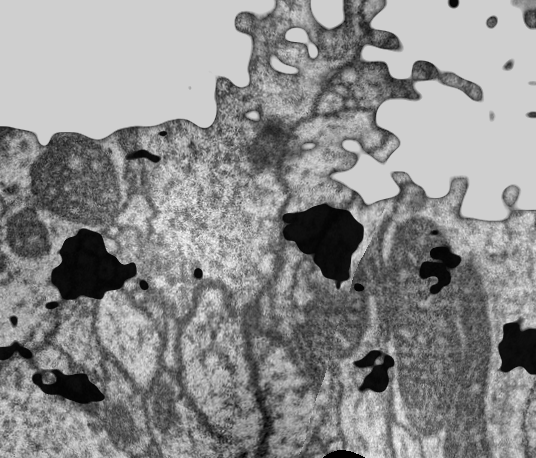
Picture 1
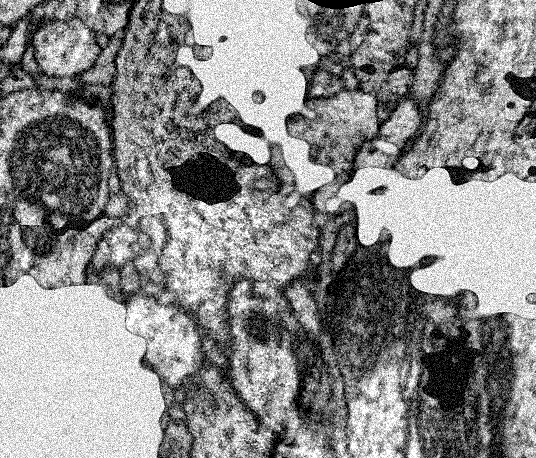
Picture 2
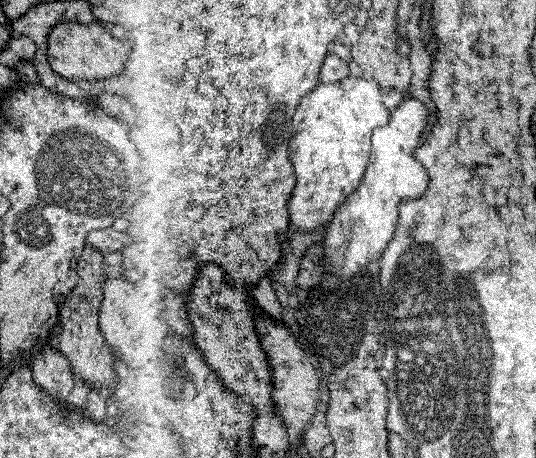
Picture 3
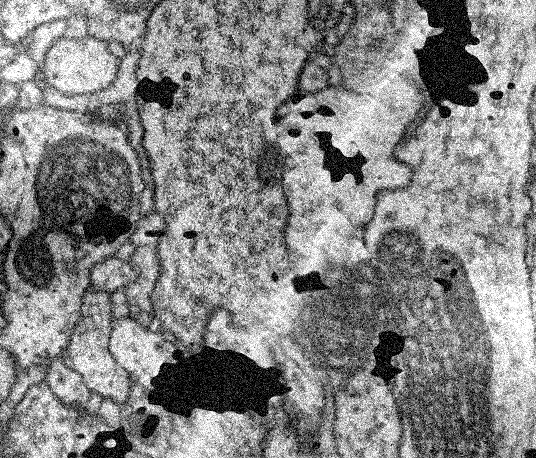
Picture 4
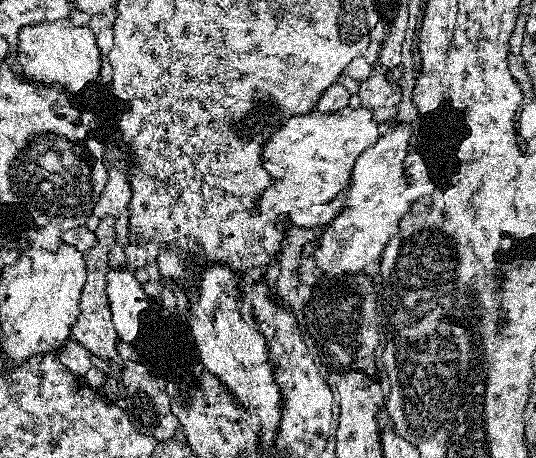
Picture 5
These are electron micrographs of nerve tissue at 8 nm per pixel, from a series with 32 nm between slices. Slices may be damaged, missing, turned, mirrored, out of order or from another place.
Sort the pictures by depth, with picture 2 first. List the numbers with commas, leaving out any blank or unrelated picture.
2, 4, 3, 1, 5

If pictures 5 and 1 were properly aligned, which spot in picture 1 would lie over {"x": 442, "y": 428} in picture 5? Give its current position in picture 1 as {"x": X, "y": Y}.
{"x": 443, "y": 422}

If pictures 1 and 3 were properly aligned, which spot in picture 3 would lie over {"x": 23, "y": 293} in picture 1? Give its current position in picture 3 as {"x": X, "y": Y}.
{"x": 30, "y": 285}

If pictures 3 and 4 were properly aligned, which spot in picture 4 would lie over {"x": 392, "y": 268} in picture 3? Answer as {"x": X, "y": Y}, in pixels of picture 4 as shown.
{"x": 375, "y": 242}

